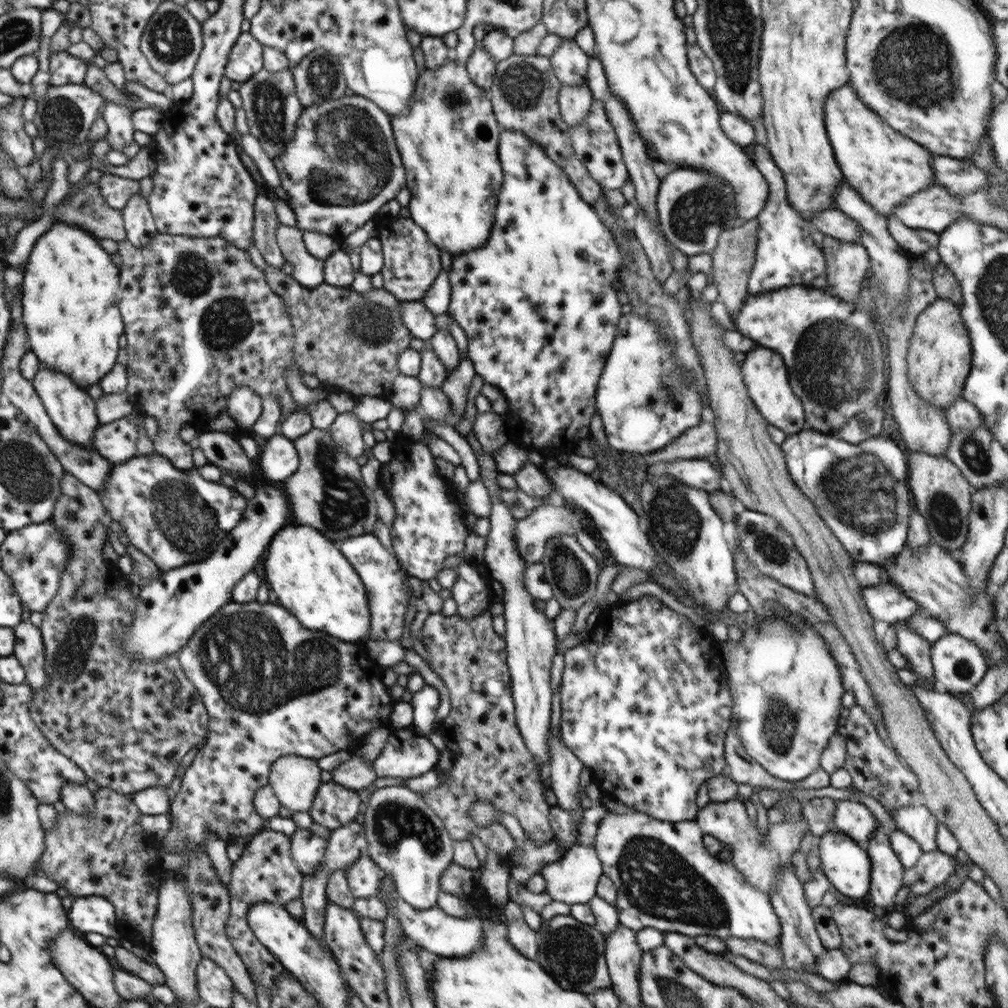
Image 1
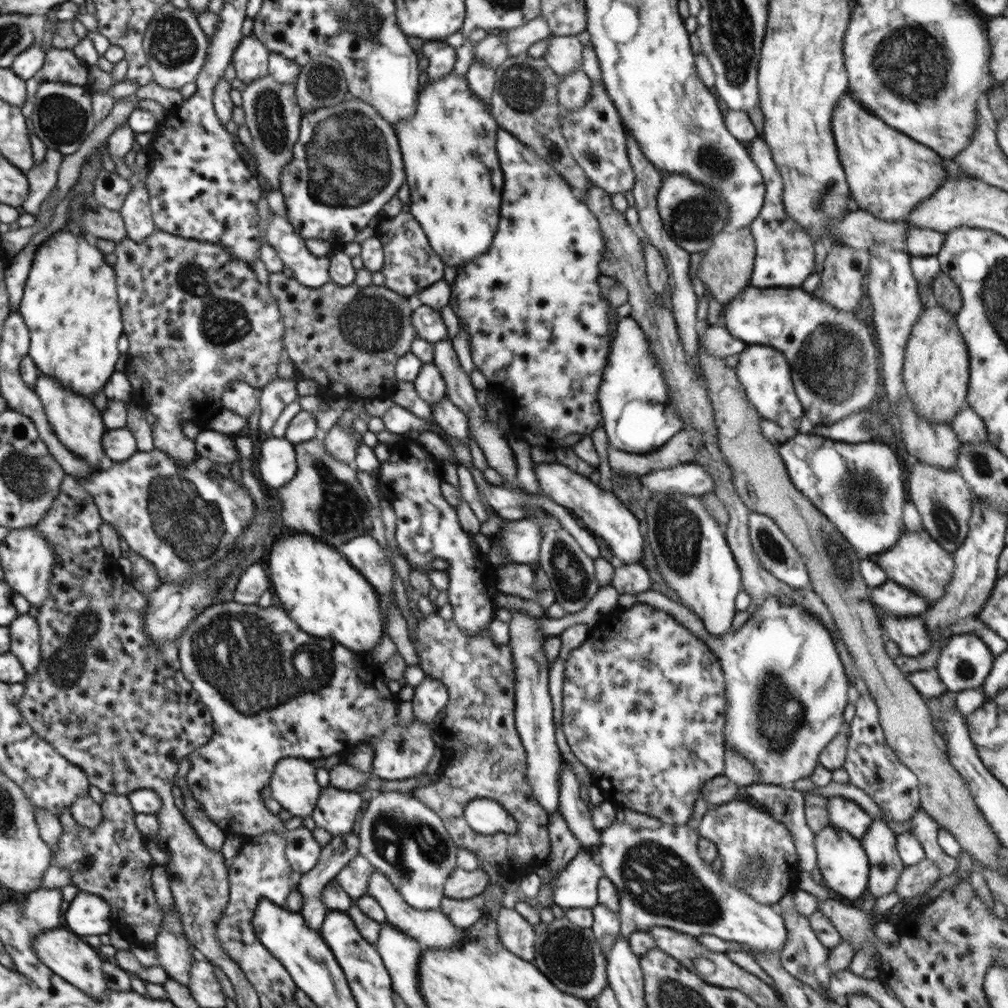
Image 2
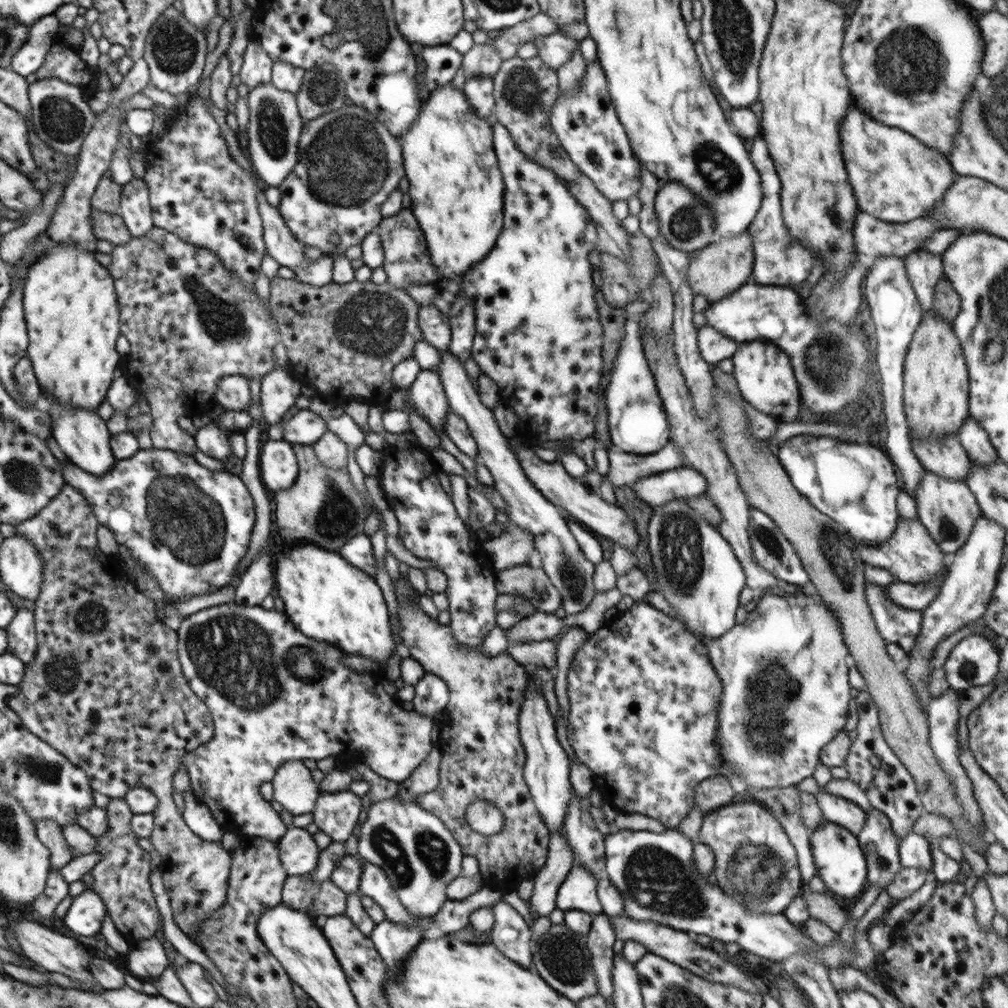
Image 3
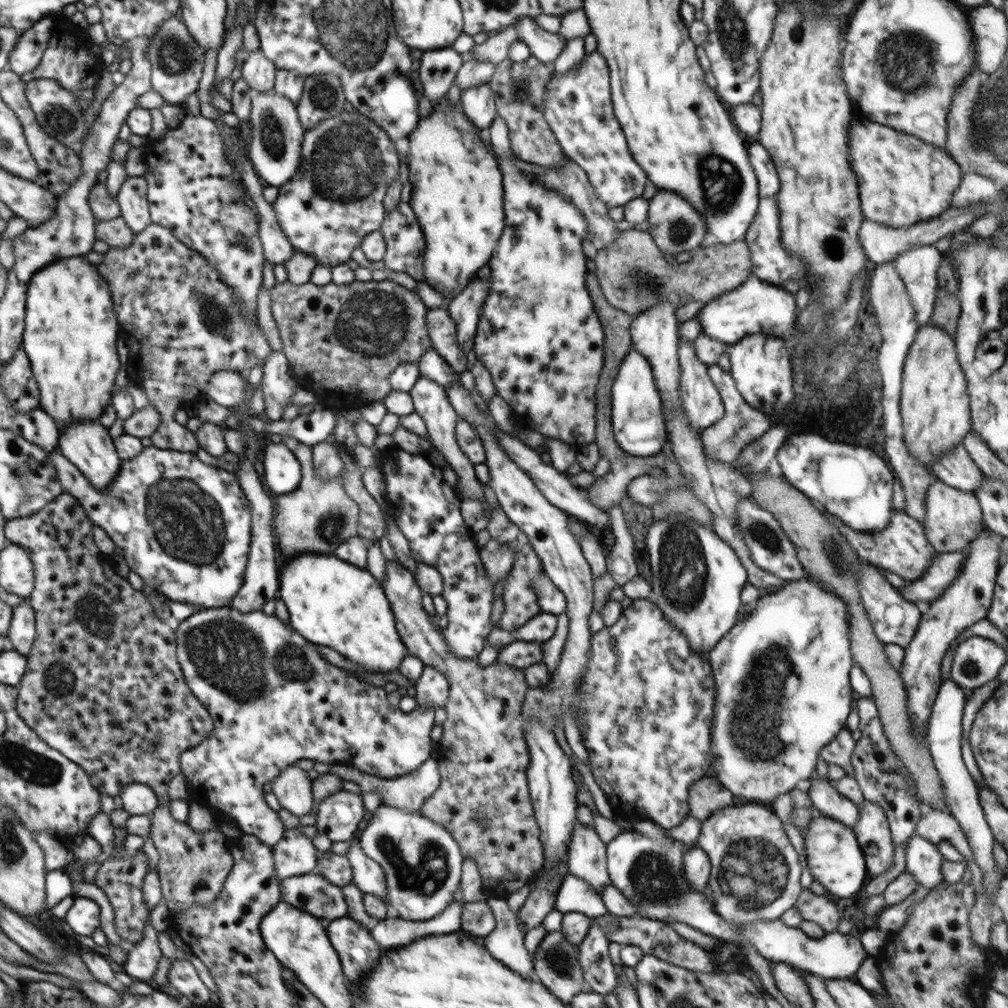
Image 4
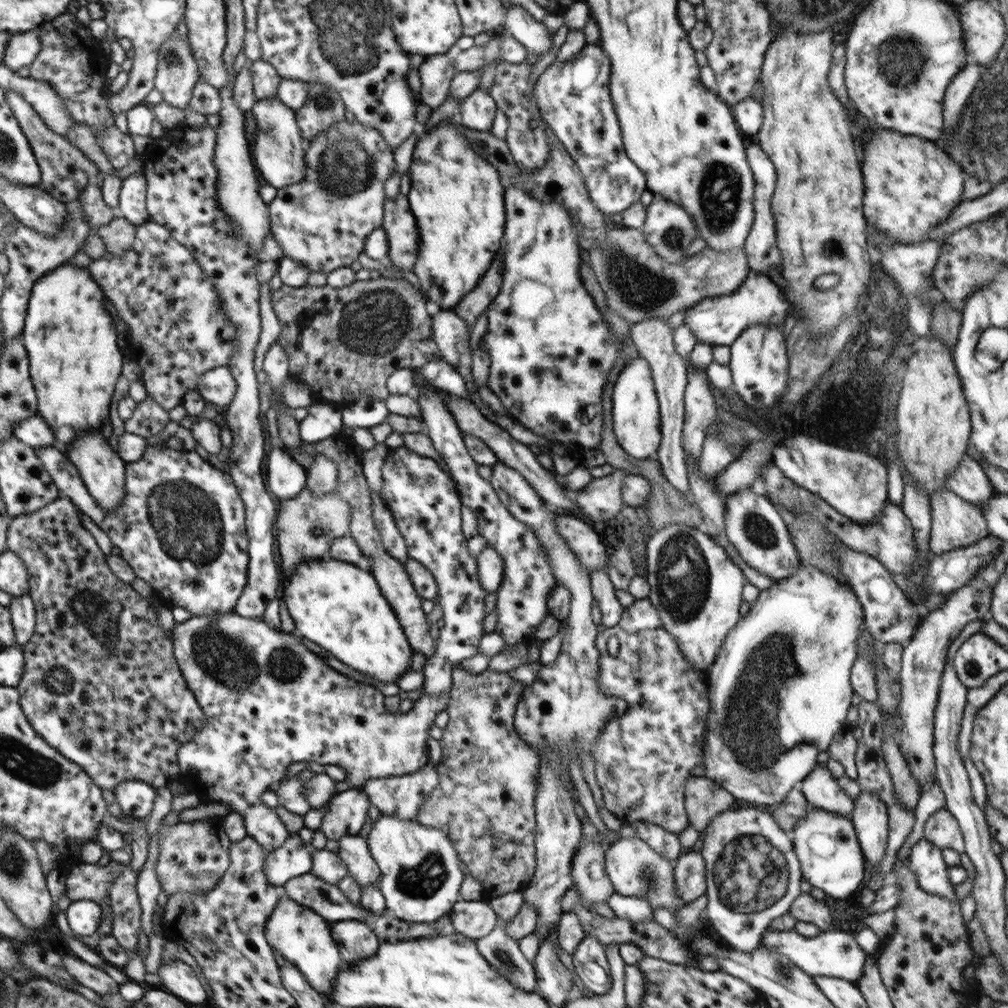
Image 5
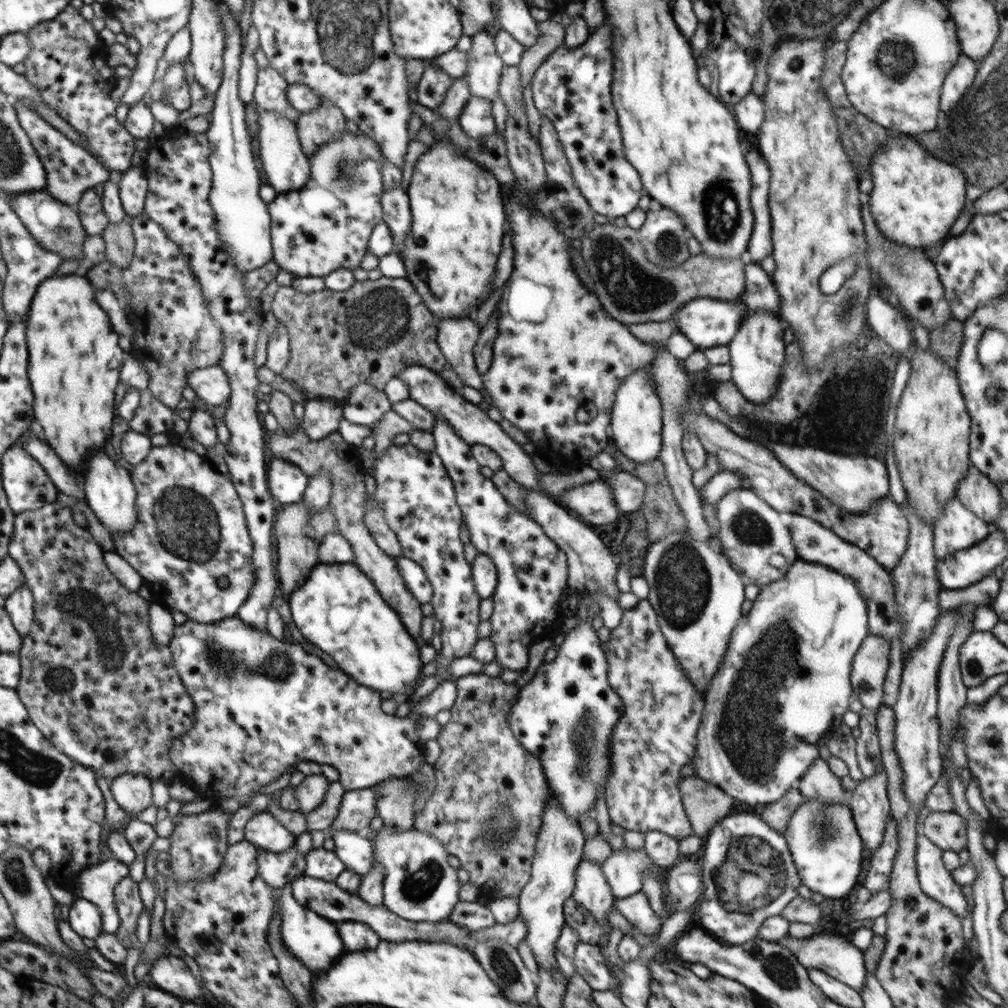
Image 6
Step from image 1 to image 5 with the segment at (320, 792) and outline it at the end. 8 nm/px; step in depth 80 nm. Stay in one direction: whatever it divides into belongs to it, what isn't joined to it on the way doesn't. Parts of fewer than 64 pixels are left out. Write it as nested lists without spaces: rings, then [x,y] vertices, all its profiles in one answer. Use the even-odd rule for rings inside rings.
[[[351,788],[334,795],[326,806],[327,811],[319,831],[323,832],[327,839],[338,840],[345,836],[358,835],[358,832],[362,830],[368,818],[369,796],[361,788]]]

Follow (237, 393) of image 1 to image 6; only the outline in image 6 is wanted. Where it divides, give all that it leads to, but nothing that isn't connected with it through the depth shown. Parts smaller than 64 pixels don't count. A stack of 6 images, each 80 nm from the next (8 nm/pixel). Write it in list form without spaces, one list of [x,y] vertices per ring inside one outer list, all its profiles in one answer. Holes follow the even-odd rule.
[[[219,364],[193,370],[188,376],[188,383],[205,404],[221,410],[229,402],[230,383]]]

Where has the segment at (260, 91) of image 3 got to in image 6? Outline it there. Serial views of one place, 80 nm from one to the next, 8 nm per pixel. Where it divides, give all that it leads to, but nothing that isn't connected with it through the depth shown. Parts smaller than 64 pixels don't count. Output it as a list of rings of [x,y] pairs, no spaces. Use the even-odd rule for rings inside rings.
[[[259,107],[257,112],[260,131],[258,140],[255,140],[255,152],[263,180],[272,185],[278,193],[300,190],[310,178],[311,164],[303,153],[296,123]]]

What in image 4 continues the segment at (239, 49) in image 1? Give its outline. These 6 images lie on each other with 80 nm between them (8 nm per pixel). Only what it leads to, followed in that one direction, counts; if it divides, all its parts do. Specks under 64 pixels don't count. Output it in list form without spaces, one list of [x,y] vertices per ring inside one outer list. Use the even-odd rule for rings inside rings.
[[[254,51],[242,64],[242,78],[251,86],[253,92],[273,90],[276,67],[262,53]]]

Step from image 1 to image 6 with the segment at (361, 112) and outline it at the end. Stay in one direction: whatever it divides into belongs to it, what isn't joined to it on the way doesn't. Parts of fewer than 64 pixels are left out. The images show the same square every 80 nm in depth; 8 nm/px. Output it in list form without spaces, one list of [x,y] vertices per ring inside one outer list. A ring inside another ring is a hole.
[[[345,130],[340,138],[327,142],[311,156],[308,182],[300,190],[277,193],[277,197],[267,203],[271,216],[272,257],[279,269],[298,276],[302,283],[306,278],[323,278],[338,269],[360,267],[362,258],[367,254],[373,228],[383,220],[381,168],[386,161],[378,143],[360,130],[357,134]]]

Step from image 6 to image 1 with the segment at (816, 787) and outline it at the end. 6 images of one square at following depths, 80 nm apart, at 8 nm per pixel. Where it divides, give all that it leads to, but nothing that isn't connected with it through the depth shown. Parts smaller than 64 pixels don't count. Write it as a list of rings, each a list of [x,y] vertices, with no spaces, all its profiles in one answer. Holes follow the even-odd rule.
[[[837,800],[834,809],[834,824],[837,828],[853,838],[857,843],[866,846],[879,821],[858,800]]]

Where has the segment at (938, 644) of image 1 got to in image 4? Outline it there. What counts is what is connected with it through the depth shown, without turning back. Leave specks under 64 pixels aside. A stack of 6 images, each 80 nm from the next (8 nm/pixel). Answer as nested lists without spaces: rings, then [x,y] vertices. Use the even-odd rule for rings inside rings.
[[[971,636],[954,653],[951,677],[965,691],[973,690],[996,678],[1006,662],[1006,651],[998,643]]]

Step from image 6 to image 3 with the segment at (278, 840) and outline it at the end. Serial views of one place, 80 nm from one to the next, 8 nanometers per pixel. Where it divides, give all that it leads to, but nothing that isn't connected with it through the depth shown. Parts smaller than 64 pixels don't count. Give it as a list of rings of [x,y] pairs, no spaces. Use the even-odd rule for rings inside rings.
[[[234,602],[195,612],[186,617],[177,630],[177,653],[194,694],[210,709],[215,728],[208,742],[184,758],[191,791],[211,810],[224,832],[276,841],[284,836],[288,826],[260,795],[260,786],[271,782],[283,762],[300,760],[313,764],[322,758],[352,752],[382,778],[399,783],[406,780],[436,746],[430,737],[435,723],[433,717],[406,711],[384,691],[383,683],[368,673],[346,667],[341,661],[346,654],[340,648],[304,636],[284,612],[274,608],[240,606]],[[296,684],[304,688],[304,700],[296,698]]]

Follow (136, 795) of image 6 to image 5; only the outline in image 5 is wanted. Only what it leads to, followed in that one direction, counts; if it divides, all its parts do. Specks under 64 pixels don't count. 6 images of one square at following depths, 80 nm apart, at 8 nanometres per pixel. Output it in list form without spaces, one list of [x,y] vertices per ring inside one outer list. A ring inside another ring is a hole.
[[[127,780],[118,784],[114,794],[122,812],[129,817],[146,817],[156,800],[155,789],[141,780]]]

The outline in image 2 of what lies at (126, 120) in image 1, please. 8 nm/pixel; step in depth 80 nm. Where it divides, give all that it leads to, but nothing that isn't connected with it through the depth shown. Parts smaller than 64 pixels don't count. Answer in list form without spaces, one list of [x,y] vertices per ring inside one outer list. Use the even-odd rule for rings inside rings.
[[[128,123],[119,124],[119,127],[107,138],[109,156],[115,162],[115,171],[124,179],[134,181],[131,167],[125,163],[125,156],[131,151],[136,133]]]

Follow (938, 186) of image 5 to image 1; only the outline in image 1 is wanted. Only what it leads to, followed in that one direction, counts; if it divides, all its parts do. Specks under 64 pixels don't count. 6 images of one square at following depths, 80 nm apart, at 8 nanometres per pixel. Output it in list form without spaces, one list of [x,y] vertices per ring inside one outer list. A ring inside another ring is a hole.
[[[850,83],[833,90],[824,103],[825,125],[836,162],[843,172],[843,178],[876,212],[887,218],[894,216],[895,206],[909,200],[913,194],[936,184],[931,160],[933,154],[906,135],[900,134],[883,121],[882,117],[864,105]]]

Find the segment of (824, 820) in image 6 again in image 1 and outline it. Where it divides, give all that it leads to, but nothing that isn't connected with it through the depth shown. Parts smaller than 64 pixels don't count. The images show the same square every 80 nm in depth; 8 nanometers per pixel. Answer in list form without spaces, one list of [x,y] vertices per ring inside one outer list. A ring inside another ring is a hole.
[[[838,828],[825,832],[820,837],[819,853],[821,868],[838,892],[850,898],[864,898],[869,893],[871,883],[871,860],[863,845],[857,843]]]

